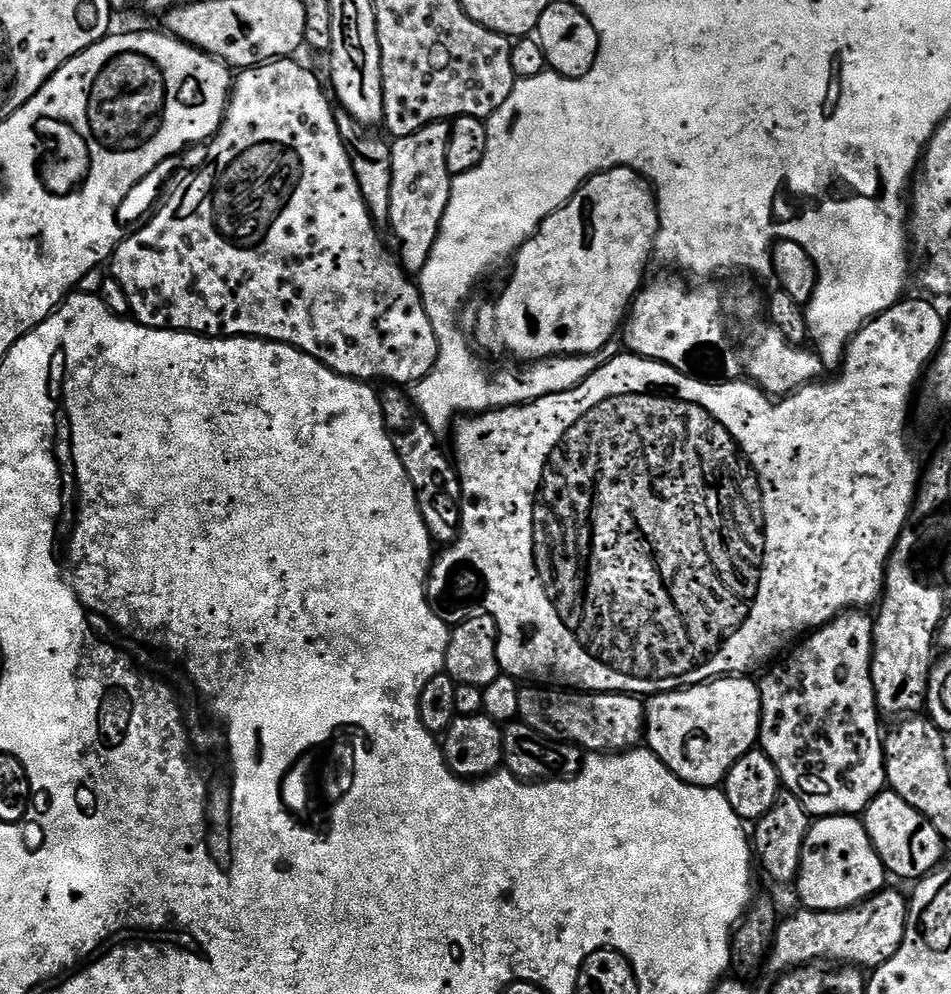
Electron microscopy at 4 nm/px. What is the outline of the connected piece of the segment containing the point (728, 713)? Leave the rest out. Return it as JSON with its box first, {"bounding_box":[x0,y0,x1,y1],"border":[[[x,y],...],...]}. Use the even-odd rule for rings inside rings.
{"bounding_box":[644,674,760,788],"border":[[[744,674],[722,676],[707,680],[704,684],[691,684],[678,692],[658,692],[647,697],[644,706],[646,746],[664,763],[675,776],[686,783],[703,788],[720,788],[726,774],[742,754],[753,751],[760,739],[760,685]]]}

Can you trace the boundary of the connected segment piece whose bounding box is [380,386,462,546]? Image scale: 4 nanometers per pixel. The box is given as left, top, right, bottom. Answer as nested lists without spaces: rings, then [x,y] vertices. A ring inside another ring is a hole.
[[[400,386],[385,388],[388,389],[383,389],[380,405],[386,430],[394,442],[394,450],[398,450],[398,458],[402,458],[402,466],[406,466],[406,474],[414,486],[418,510],[428,532],[437,545],[447,546],[460,535],[460,475],[456,473],[456,465],[449,453],[448,456],[444,453],[441,437],[424,421],[424,415],[416,408],[413,397]]]

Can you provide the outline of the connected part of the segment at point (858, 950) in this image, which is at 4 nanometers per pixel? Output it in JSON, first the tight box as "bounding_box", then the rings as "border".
{"bounding_box":[766,890,910,974],"border":[[[885,890],[869,900],[864,900],[854,908],[844,908],[840,912],[809,912],[799,910],[789,920],[781,919],[776,930],[776,941],[772,943],[772,954],[766,961],[767,971],[783,974],[794,968],[802,968],[817,962],[839,962],[844,966],[855,966],[861,970],[875,970],[884,964],[902,946],[902,938],[908,925],[910,900],[900,892]]]}

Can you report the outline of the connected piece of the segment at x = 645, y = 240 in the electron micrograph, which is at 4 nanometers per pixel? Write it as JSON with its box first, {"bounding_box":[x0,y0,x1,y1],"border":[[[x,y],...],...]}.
{"bounding_box":[488,168,660,362],"border":[[[611,168],[605,172],[599,172],[592,176],[579,188],[576,193],[567,200],[563,206],[554,214],[547,216],[540,224],[540,228],[520,247],[514,259],[511,261],[512,277],[508,280],[508,288],[500,292],[500,297],[496,300],[496,305],[488,312],[488,320],[492,323],[494,331],[500,335],[500,340],[504,343],[504,348],[508,352],[513,352],[517,356],[517,361],[531,362],[534,360],[546,360],[549,356],[592,356],[595,352],[600,352],[612,340],[612,335],[621,331],[636,295],[646,283],[644,271],[648,268],[648,259],[651,261],[654,256],[654,249],[658,243],[660,234],[660,210],[656,203],[656,193],[651,184],[644,177],[639,176],[634,170],[629,168]]]}

